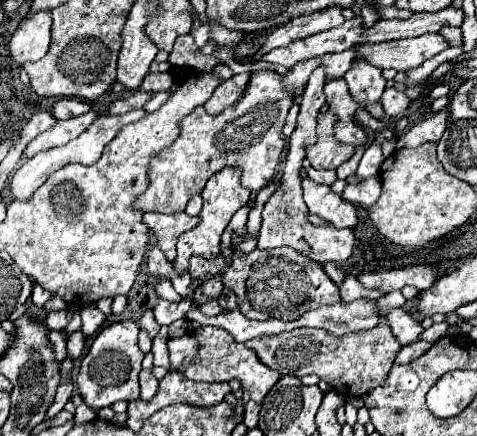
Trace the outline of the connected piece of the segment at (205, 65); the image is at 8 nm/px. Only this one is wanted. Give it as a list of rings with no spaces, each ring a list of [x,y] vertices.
[[[190,34],[176,38],[174,50],[170,52],[168,60],[172,66],[190,66],[200,72],[210,72],[218,64],[214,56],[204,56],[198,52],[198,46],[194,46],[194,38],[190,38]]]

